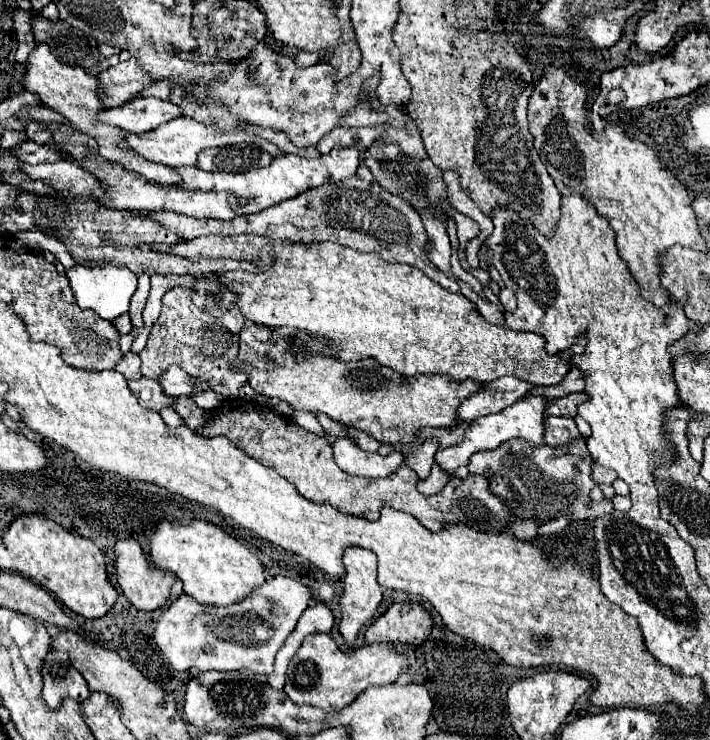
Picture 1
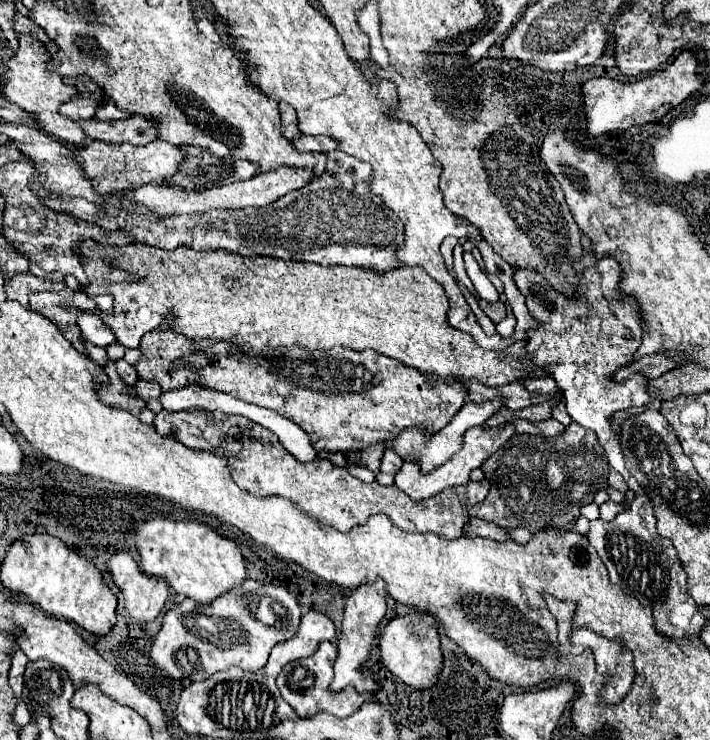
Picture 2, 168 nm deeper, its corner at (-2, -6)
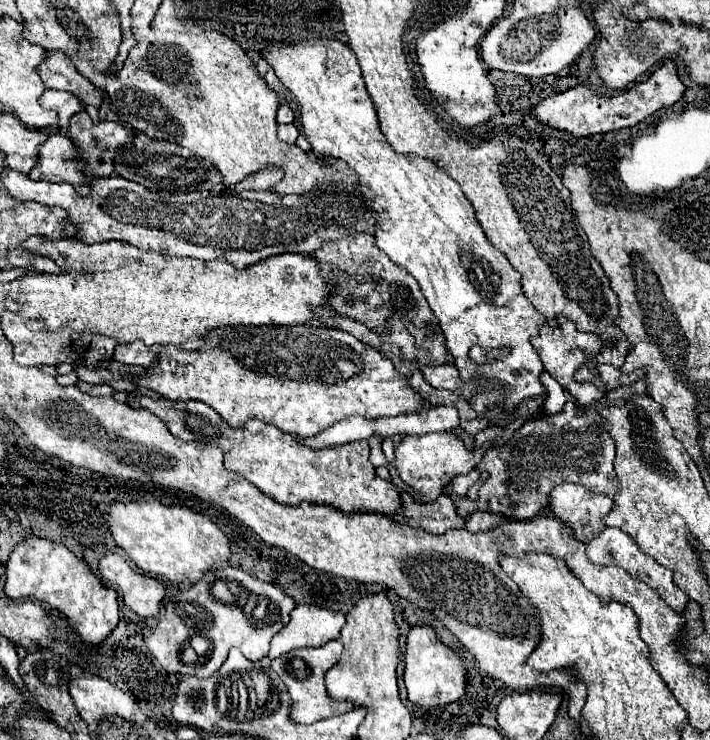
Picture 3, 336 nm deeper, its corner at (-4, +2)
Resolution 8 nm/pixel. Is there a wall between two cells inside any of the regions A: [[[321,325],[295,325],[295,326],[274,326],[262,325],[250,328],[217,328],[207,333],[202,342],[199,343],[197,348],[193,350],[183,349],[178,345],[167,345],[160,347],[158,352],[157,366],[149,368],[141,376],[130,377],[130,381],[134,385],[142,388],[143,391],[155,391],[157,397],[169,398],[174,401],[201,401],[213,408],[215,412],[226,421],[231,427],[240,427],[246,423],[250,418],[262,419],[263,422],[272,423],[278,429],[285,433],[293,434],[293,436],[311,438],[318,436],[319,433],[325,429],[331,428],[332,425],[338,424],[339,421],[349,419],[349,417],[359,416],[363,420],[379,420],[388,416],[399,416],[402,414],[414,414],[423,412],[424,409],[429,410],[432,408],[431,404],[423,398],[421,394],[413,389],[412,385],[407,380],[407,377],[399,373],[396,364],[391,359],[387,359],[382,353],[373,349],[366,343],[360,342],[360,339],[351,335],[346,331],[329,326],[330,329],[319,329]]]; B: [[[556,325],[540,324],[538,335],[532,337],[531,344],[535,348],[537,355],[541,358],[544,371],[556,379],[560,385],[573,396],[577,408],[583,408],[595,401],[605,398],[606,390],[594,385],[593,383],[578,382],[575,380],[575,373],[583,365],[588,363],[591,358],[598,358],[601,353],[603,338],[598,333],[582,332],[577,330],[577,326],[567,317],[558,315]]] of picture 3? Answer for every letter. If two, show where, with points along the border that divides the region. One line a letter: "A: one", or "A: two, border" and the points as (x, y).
A: one
B: one

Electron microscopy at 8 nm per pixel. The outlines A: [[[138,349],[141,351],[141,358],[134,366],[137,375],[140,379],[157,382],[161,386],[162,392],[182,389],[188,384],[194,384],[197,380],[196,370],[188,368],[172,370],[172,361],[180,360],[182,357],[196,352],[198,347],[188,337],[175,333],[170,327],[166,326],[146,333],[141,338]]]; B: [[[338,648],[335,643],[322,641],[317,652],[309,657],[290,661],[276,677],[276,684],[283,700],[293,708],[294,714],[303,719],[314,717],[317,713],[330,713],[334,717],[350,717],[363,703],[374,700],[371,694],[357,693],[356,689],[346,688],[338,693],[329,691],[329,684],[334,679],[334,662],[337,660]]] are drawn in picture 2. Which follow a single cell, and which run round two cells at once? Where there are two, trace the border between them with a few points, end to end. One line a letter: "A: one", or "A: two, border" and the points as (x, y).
A: one
B: one

